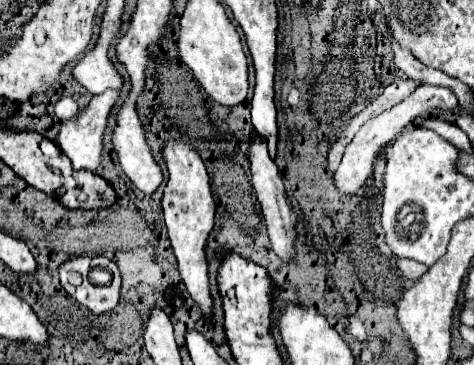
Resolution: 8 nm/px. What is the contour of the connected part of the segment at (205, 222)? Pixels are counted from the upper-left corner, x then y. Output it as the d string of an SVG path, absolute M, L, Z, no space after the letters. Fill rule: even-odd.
M174 140L164 142L162 158L168 166L168 182L162 194L162 212L164 212L164 220L168 228L168 238L178 258L178 270L180 270L182 282L186 284L196 304L202 308L204 316L210 316L212 298L210 298L210 284L208 284L208 272L206 272L208 262L206 262L204 246L206 246L210 230L214 228L216 204L210 192L210 180L206 174L206 166L192 146L174 142Z

